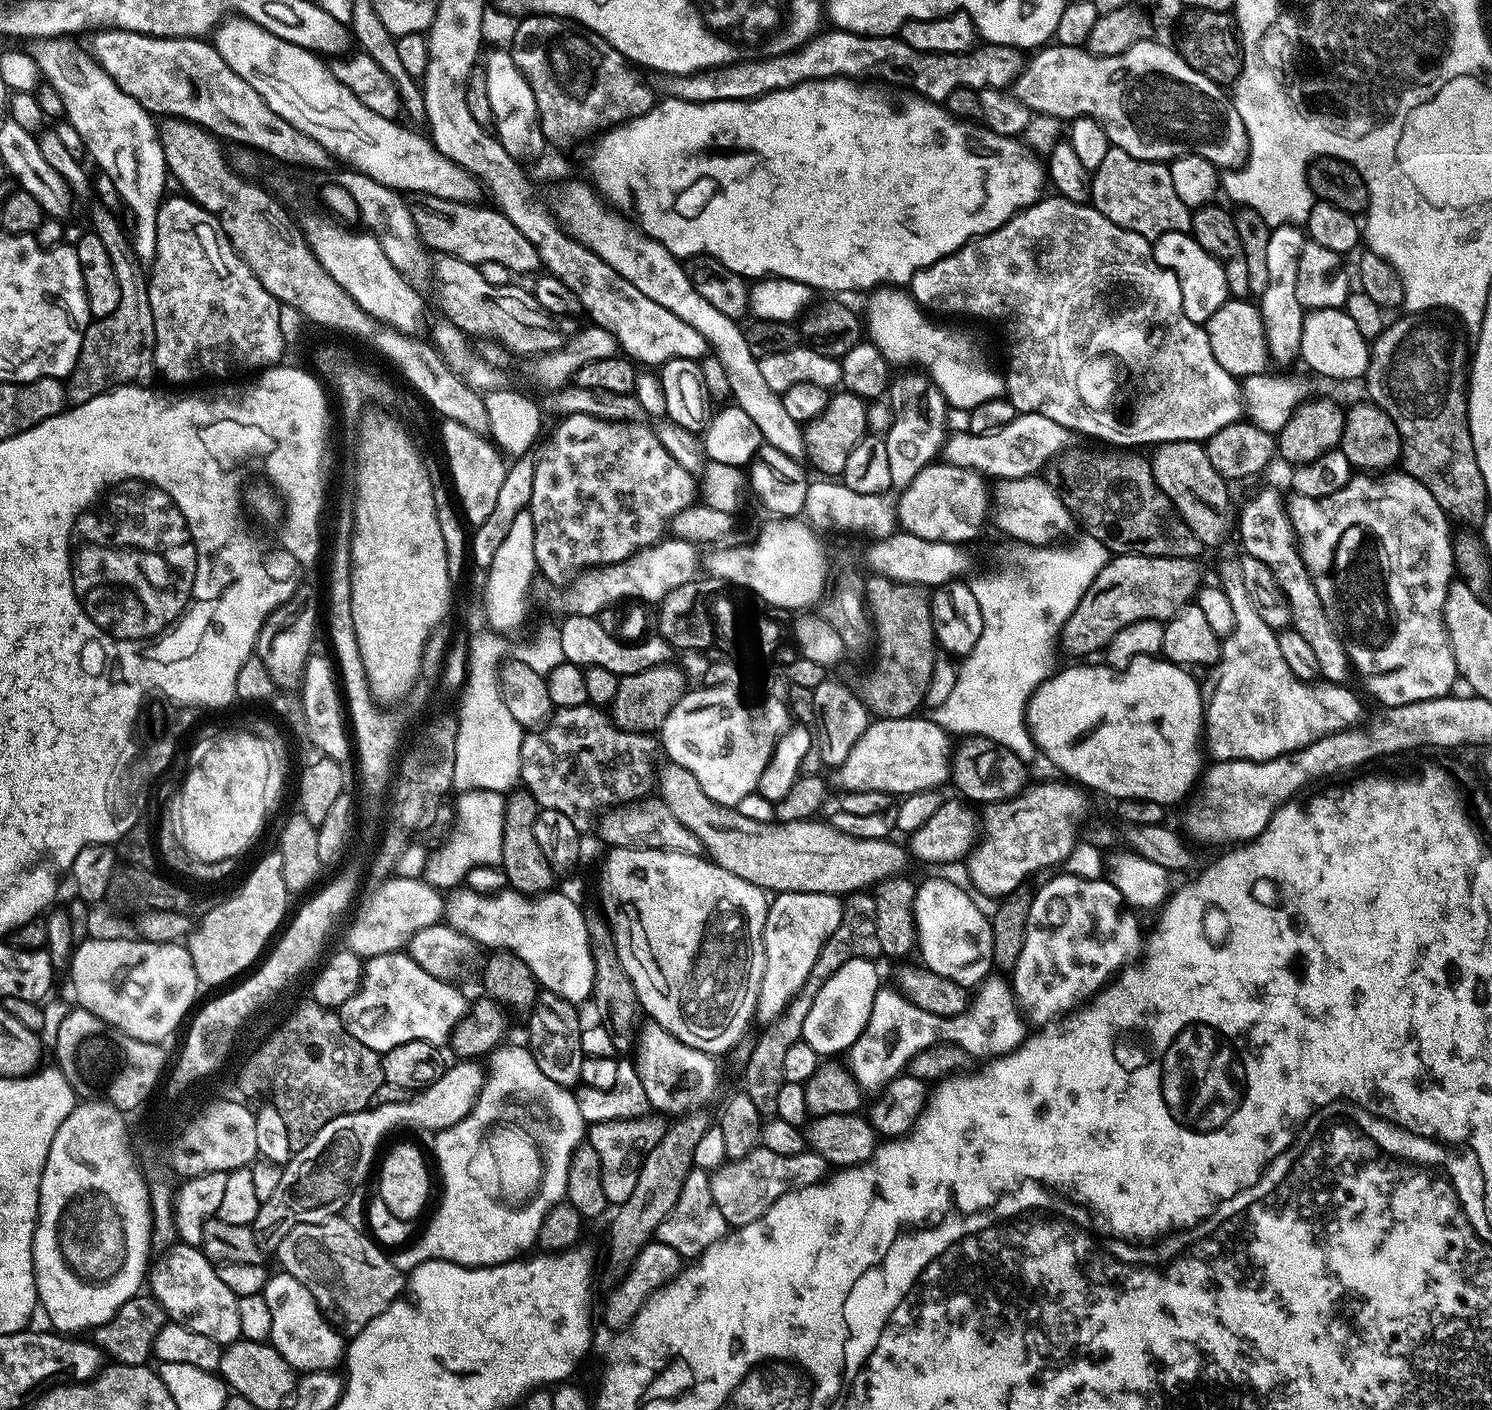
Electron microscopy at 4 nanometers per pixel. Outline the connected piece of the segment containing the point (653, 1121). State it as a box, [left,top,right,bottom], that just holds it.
[586,1114,665,1206]

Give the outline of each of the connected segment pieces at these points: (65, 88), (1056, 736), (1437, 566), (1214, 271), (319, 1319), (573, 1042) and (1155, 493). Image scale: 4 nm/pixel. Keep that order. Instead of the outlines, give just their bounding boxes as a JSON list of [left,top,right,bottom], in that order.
[[30,38,168,265],[1027,656,1206,806],[1287,470,1458,710],[1152,232,1230,325],[262,1270,346,1373],[526,991,583,1089],[1055,450,1202,558]]

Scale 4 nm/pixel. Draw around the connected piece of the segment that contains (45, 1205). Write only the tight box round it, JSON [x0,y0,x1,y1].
[32,1100,152,1334]

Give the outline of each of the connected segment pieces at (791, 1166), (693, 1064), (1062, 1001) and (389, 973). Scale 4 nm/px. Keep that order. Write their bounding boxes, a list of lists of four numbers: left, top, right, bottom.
[[710,1146,829,1228],[634,1023,720,1118],[1010,876,1146,1026],[338,950,470,1054]]

